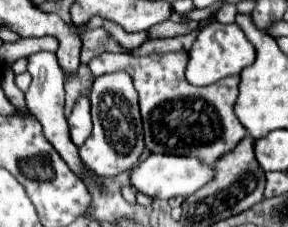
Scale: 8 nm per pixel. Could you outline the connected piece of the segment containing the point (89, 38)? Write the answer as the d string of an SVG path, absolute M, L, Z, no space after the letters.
M93 29L93 31L81 33L81 43L83 45L81 45L80 62L83 64L88 64L95 55L103 51L113 51L113 53L127 51L111 35L107 35L105 29Z

